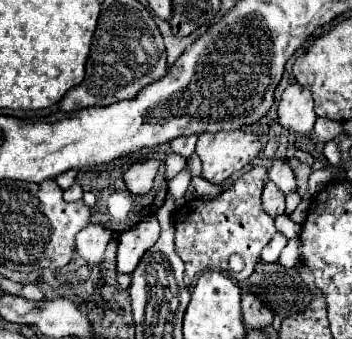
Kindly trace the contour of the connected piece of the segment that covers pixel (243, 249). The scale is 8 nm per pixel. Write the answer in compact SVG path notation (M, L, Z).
M254 167L252 171L238 177L232 183L232 187L220 193L218 197L214 199L192 197L176 211L174 215L176 253L186 263L186 271L184 271L186 285L192 285L194 275L204 269L216 269L228 273L230 271L228 259L232 255L240 255L244 259L244 269L238 273L232 271L232 279L242 283L252 275L256 263L260 261L262 247L276 233L274 219L270 219L260 205L260 195L262 195L266 175L268 175L266 167Z

